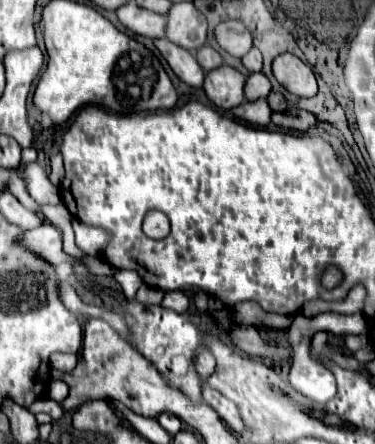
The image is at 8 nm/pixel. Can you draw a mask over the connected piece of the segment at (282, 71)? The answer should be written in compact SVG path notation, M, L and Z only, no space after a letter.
M283 53L273 61L275 79L297 97L317 95L317 79L309 65L291 53Z

